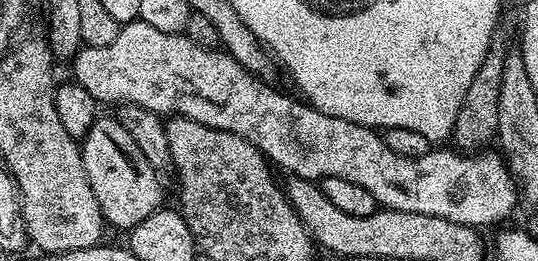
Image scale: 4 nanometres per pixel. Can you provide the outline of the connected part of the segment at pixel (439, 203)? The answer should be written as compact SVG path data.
M140 19L122 24L107 47L85 45L73 58L71 68L75 80L87 87L98 103L110 101L113 107L122 103L138 105L158 115L186 117L219 131L231 131L251 142L278 170L286 169L286 174L316 182L323 177L351 179L351 183L359 183L359 187L371 191L378 206L387 209L435 215L451 223L486 227L503 220L516 207L517 197L519 201L518 182L500 152L433 147L422 157L404 157L387 147L384 136L378 130L321 113L304 100L296 96L288 97L273 89L277 87L270 87L251 76L234 57L221 49L204 49L184 33L164 33Z

